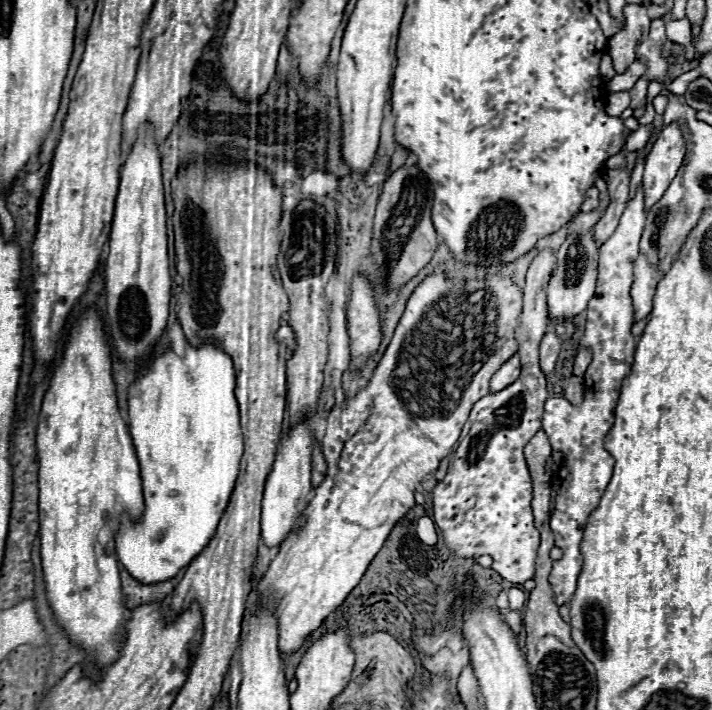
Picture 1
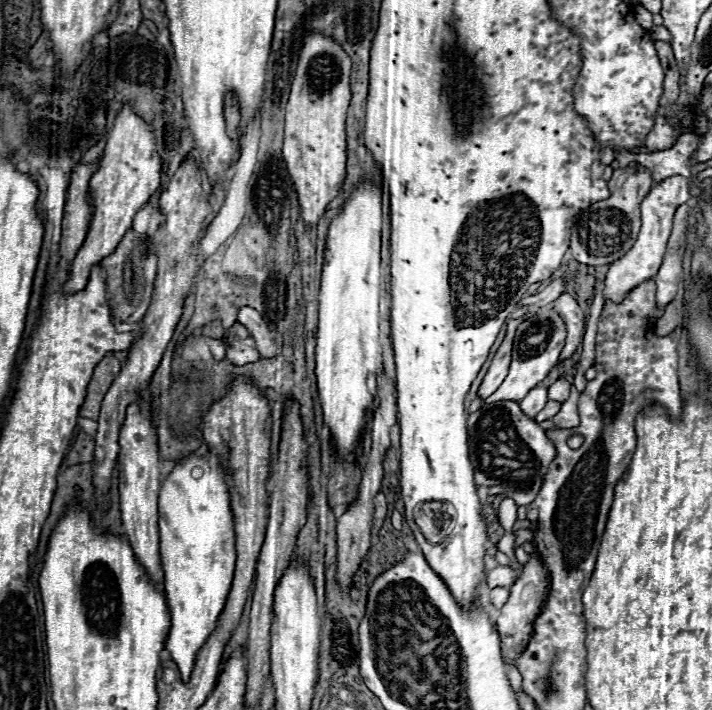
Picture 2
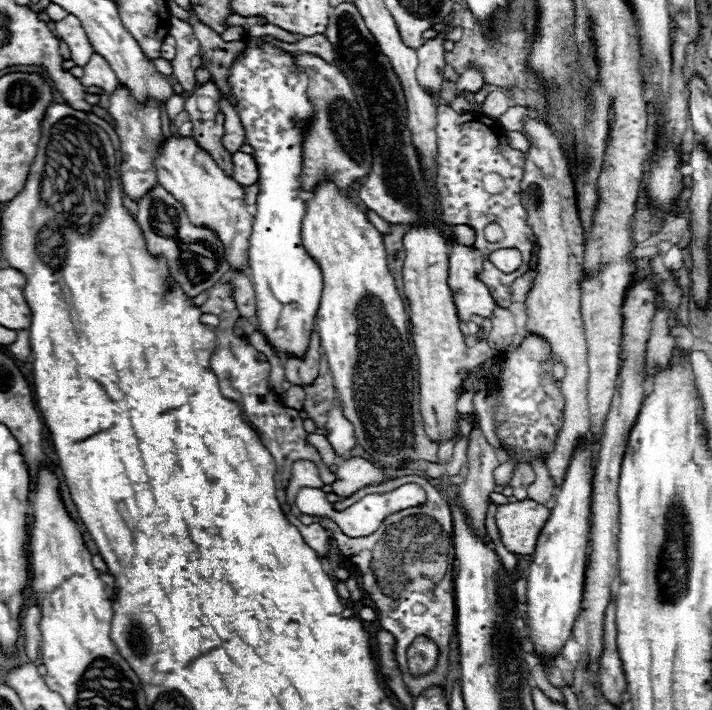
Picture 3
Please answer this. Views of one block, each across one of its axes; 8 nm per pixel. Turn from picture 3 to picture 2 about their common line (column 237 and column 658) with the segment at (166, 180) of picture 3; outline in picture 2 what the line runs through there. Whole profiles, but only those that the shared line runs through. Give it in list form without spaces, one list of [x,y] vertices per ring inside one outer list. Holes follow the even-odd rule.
[[[672,176],[672,178],[664,178],[662,182],[656,182],[652,186],[652,190],[648,192],[648,196],[642,200],[642,228],[638,234],[636,244],[622,256],[618,258],[618,262],[610,264],[610,270],[606,274],[606,288],[604,288],[604,300],[612,300],[612,302],[622,302],[622,298],[636,288],[640,282],[654,278],[664,252],[666,252],[666,242],[672,230],[672,218],[674,212],[680,204],[686,204],[690,200],[690,192],[688,192],[688,178],[684,176]]]

